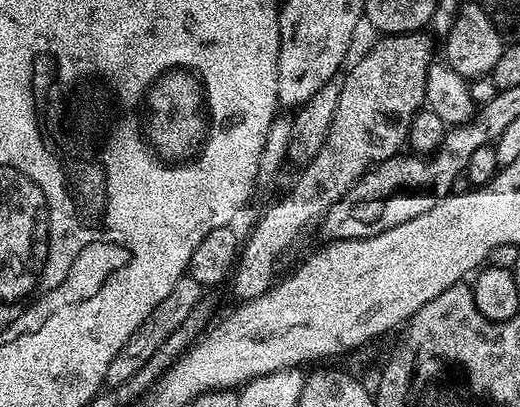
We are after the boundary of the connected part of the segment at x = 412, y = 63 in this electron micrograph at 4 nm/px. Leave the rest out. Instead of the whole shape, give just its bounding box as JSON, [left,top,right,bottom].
[232,33,435,301]

